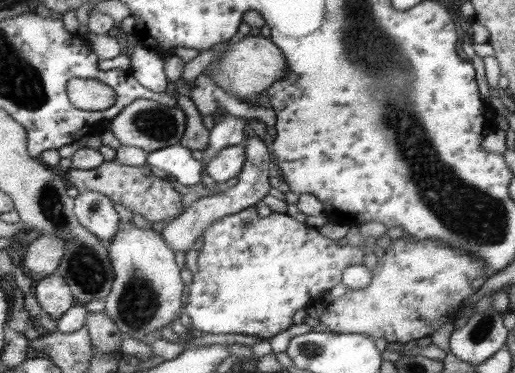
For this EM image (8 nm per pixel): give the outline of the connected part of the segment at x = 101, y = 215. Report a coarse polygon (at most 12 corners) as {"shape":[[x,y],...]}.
{"shape":[[97,191],[79,193],[75,215],[110,243],[120,227],[114,201]]}

